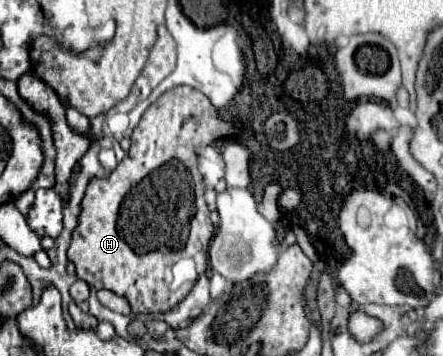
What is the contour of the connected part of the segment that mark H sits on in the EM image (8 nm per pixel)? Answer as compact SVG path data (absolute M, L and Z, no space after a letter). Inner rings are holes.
M175 87L149 105L131 135L131 149L127 151L129 155L113 169L109 177L93 177L85 189L77 227L67 249L67 255L75 263L77 277L81 281L85 281L89 287L109 289L117 295L123 295L129 301L133 313L169 311L191 291L195 283L175 285L171 281L171 271L173 265L181 259L193 261L197 275L205 273L207 269L207 247L215 233L215 227L211 223L209 207L203 197L205 183L197 171L195 149L199 135L203 135L203 143L213 143L217 139L217 129L225 129L225 135L237 135L237 125L219 119L211 101L193 87ZM163 187L169 191L165 199L161 199Z

